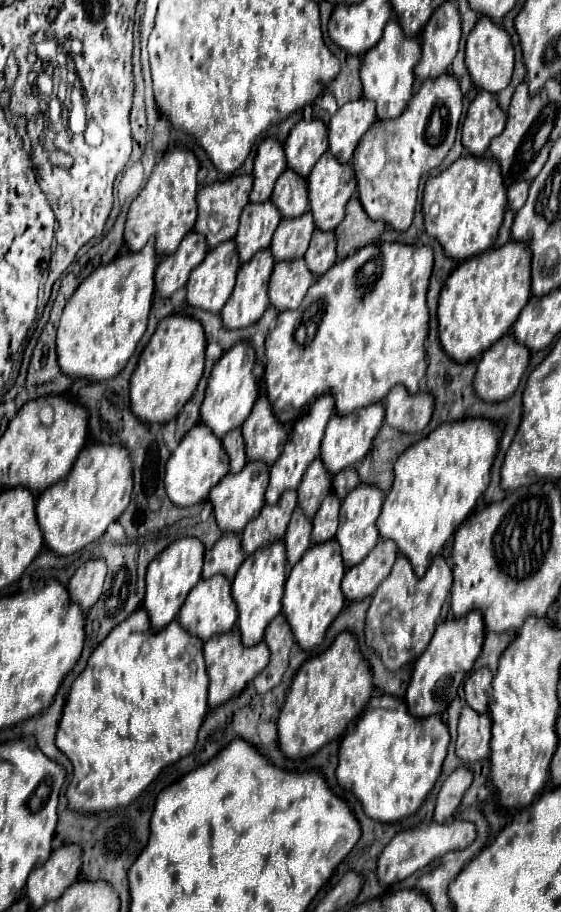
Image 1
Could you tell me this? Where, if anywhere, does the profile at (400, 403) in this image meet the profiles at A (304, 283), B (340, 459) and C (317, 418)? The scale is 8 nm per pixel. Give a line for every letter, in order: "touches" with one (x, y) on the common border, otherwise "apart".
A: apart
B: touches (385, 412)
C: apart

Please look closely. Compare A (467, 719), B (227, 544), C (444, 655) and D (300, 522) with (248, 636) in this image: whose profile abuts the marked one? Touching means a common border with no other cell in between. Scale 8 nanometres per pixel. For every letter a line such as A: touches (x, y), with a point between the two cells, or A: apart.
A: apart
B: touches (238, 568)
C: apart
D: touches (285, 553)

